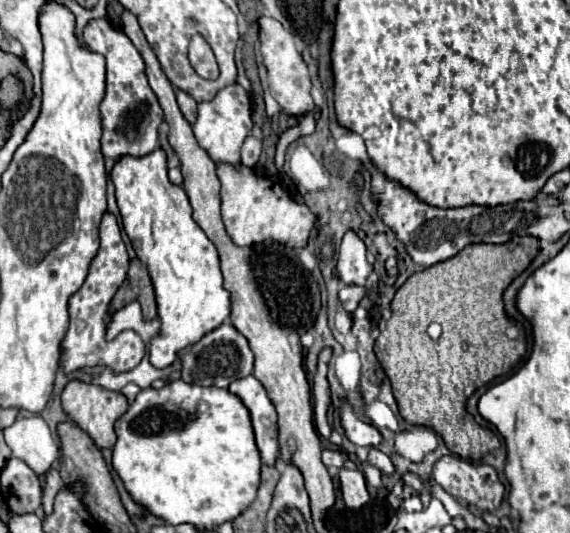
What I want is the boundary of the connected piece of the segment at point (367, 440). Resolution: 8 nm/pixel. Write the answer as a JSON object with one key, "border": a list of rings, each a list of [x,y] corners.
{"border":[[[342,399],[338,411],[340,411],[340,419],[342,419],[344,433],[346,433],[346,437],[348,437],[354,445],[378,447],[378,445],[382,443],[380,431],[378,431],[374,425],[358,419],[358,415],[356,415],[354,405],[352,405],[350,399]]]}

